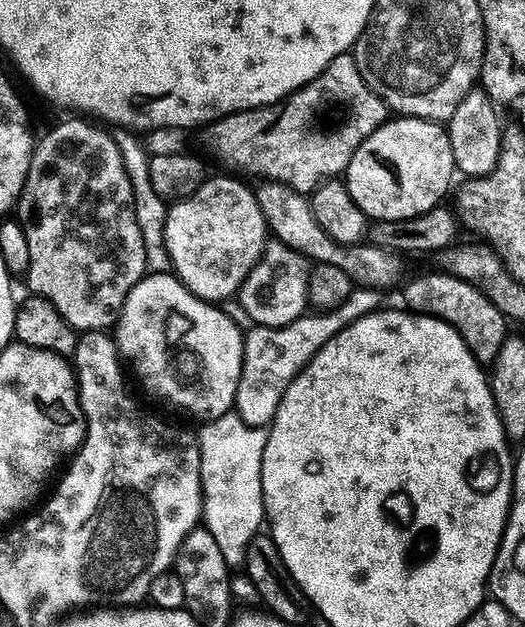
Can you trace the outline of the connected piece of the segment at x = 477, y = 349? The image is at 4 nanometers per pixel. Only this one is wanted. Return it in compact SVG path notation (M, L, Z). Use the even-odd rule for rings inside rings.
M431 270L415 280L405 281L406 289L402 296L406 299L405 307L409 311L417 312L423 316L434 316L450 324L464 338L468 350L478 359L483 366L493 365L496 354L500 354L500 346L506 341L508 335L508 321L495 304L476 286L464 282L460 278L450 276L446 272Z

